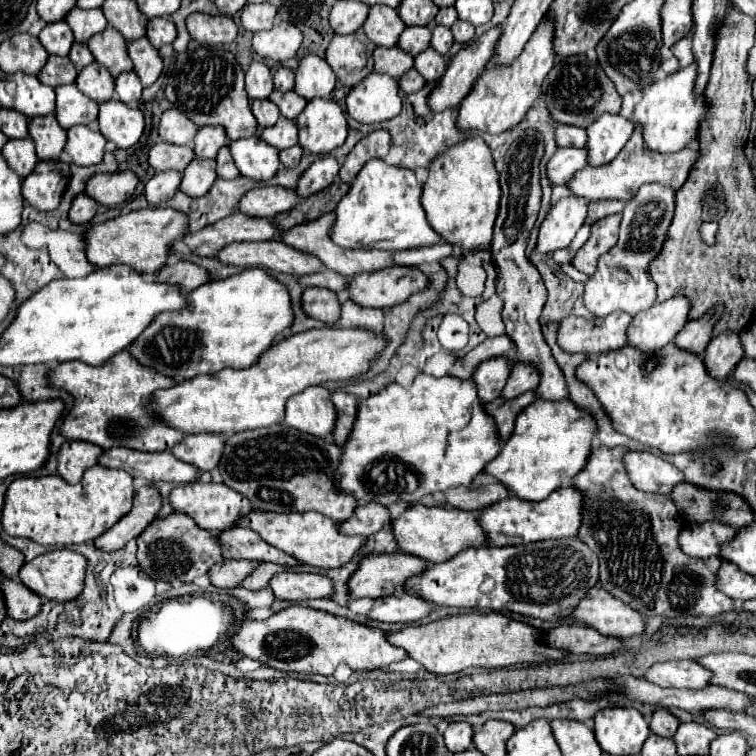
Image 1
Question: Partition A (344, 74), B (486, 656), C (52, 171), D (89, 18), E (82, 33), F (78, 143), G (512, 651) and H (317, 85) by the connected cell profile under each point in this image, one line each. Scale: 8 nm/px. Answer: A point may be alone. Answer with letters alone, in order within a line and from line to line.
A
B G
C
D E
F
H

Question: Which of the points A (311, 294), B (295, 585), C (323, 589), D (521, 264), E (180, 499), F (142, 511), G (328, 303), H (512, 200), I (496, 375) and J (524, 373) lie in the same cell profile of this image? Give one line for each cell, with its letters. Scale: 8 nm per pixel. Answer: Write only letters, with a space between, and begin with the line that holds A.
A G
B C
D H
E
F
I
J

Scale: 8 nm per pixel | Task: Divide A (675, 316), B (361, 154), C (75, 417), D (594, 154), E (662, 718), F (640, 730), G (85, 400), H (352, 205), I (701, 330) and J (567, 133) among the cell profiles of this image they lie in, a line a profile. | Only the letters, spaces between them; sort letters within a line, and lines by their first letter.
A
B
C G
D
E
F
H
I
J

